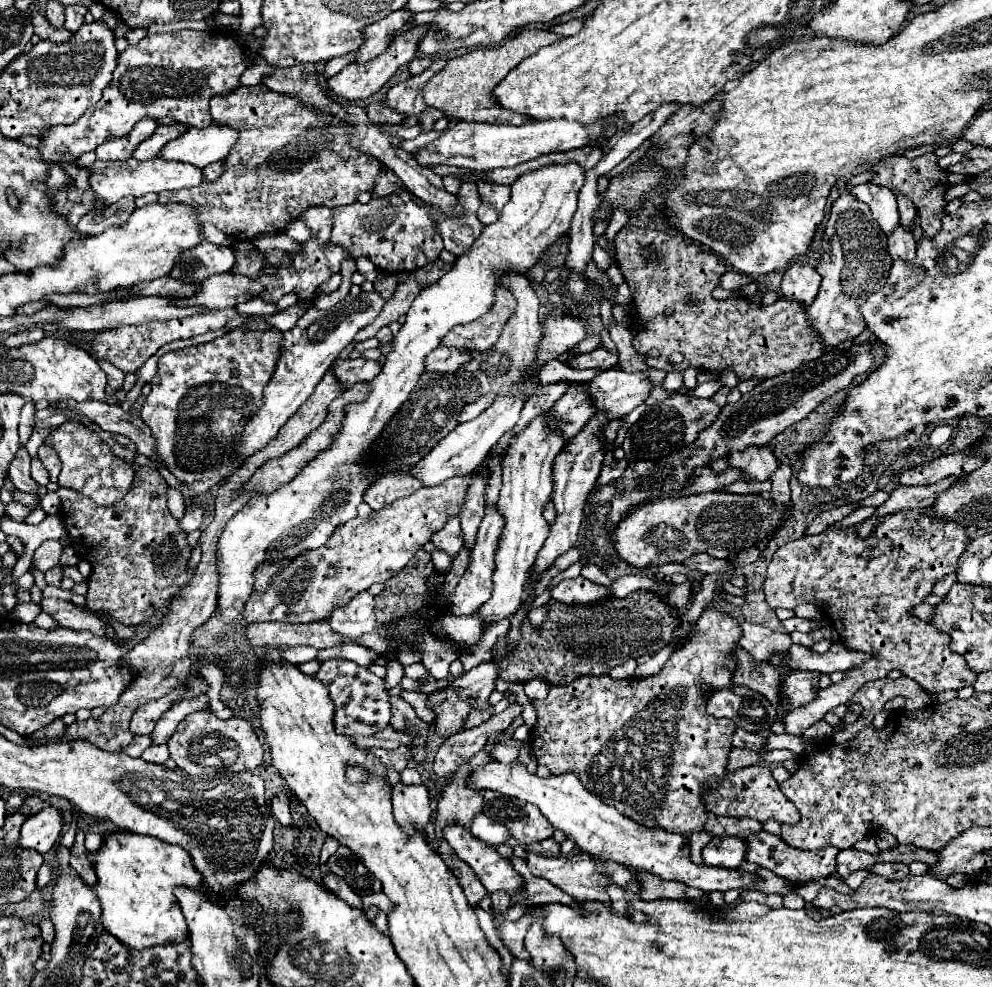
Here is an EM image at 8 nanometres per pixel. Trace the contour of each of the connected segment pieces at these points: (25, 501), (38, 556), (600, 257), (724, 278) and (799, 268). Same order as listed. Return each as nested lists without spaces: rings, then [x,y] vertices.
[[[13,489],[13,501],[21,503],[21,505],[39,505],[39,495],[33,495],[33,493],[23,493],[23,491],[17,491]]]
[[[47,539],[41,543],[41,547],[35,551],[33,555],[33,565],[41,571],[47,571],[51,567],[55,567],[59,563],[59,557],[61,557],[61,551],[63,551],[63,545],[59,539]]]
[[[599,245],[595,247],[595,251],[593,251],[593,263],[597,265],[597,269],[601,269],[601,271],[605,271],[605,269],[609,269],[609,265],[613,263],[615,259],[613,259],[613,255],[609,255],[605,249],[601,249]]]
[[[725,271],[721,277],[719,277],[719,287],[727,289],[727,291],[733,291],[733,289],[743,289],[747,283],[751,283],[753,279],[751,277],[745,277],[737,271]]]
[[[791,263],[791,267],[783,275],[781,293],[787,299],[799,301],[801,305],[809,307],[819,291],[819,273],[809,263]]]

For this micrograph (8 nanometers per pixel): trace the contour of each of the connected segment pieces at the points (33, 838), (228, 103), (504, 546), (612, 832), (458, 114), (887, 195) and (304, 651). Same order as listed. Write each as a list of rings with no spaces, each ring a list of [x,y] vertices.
[[[45,807],[23,823],[21,845],[27,849],[37,849],[39,853],[45,855],[57,843],[63,827],[65,819],[61,811],[57,811],[55,807]]]
[[[265,85],[237,87],[237,91],[231,91],[227,95],[215,95],[209,103],[211,121],[239,133],[239,141],[223,161],[223,175],[217,181],[203,181],[201,185],[191,189],[173,193],[163,191],[159,193],[159,203],[181,203],[193,207],[201,223],[213,223],[233,241],[253,241],[261,233],[279,233],[291,221],[299,219],[299,215],[309,207],[349,205],[359,193],[373,187],[373,179],[377,177],[377,171],[381,171],[381,165],[377,161],[367,161],[367,155],[351,147],[349,127],[341,127],[337,119],[315,113],[307,109],[299,99],[275,93]]]
[[[549,411],[535,417],[535,421],[531,421],[527,429],[511,441],[507,457],[503,459],[503,487],[499,493],[497,509],[505,519],[505,531],[501,535],[497,551],[497,569],[493,573],[493,597],[489,599],[489,603],[485,603],[485,607],[481,607],[481,611],[477,611],[485,617],[485,629],[521,607],[523,585],[529,579],[527,571],[529,567],[533,567],[537,551],[543,547],[549,535],[549,523],[543,519],[541,513],[547,501],[551,501],[553,461],[563,447],[561,437],[547,427],[547,421]]]
[[[491,761],[481,767],[475,767],[473,773],[467,779],[469,789],[473,791],[499,791],[501,795],[517,797],[529,803],[535,803],[541,813],[553,823],[555,829],[563,829],[569,839],[577,843],[577,847],[601,861],[615,861],[625,867],[637,867],[645,871],[653,871],[653,875],[661,875],[661,879],[669,881],[681,881],[689,887],[703,889],[707,893],[711,891],[727,891],[735,887],[749,887],[753,881],[757,881],[751,873],[739,873],[737,869],[723,869],[723,867],[709,867],[709,865],[695,865],[689,857],[689,845],[687,839],[661,831],[651,829],[639,823],[633,823],[625,815],[621,815],[617,809],[601,803],[597,795],[589,793],[581,781],[573,773],[561,773],[551,777],[539,777],[535,773],[529,773],[523,763],[501,763]]]
[[[525,29],[517,33],[515,37],[507,39],[505,43],[497,47],[481,47],[475,51],[469,51],[465,55],[453,57],[447,61],[447,65],[433,75],[425,85],[423,85],[423,97],[429,107],[435,107],[445,113],[447,119],[457,119],[457,121],[477,121],[477,123],[507,123],[507,125],[523,125],[529,119],[521,119],[521,115],[515,115],[511,111],[505,111],[503,107],[497,107],[493,99],[489,99],[489,91],[501,79],[515,67],[519,65],[525,57],[533,55],[537,49],[547,47],[561,39],[561,35],[551,33],[551,31],[541,31],[541,29]]]
[[[861,183],[855,187],[847,187],[847,191],[855,199],[869,205],[873,219],[879,221],[881,229],[887,235],[893,233],[893,227],[897,227],[897,221],[899,221],[899,211],[897,211],[897,201],[895,201],[893,191],[875,183]]]
[[[296,646],[281,649],[280,653],[285,660],[299,665],[315,659],[317,651],[313,649],[311,646]]]

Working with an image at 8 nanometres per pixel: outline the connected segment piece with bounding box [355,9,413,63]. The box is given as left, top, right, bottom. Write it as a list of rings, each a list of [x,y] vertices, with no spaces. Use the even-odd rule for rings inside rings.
[[[393,11],[393,15],[387,15],[385,19],[371,23],[367,27],[361,29],[363,35],[363,45],[355,51],[355,63],[365,63],[369,59],[373,59],[377,53],[383,53],[385,47],[389,47],[391,43],[391,33],[399,31],[409,17],[413,17],[413,13],[409,11]]]

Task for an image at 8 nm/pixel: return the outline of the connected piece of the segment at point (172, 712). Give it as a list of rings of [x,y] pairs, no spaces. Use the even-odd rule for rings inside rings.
[[[201,695],[201,699],[183,699],[181,703],[175,703],[169,711],[165,711],[163,715],[161,715],[161,719],[157,721],[157,725],[155,725],[155,729],[153,729],[153,743],[155,745],[159,745],[159,743],[165,743],[167,739],[169,739],[169,735],[173,735],[173,731],[177,729],[177,723],[185,717],[185,715],[189,715],[189,713],[193,713],[193,711],[201,711],[201,709],[205,709],[209,705],[209,697],[207,695]]]

